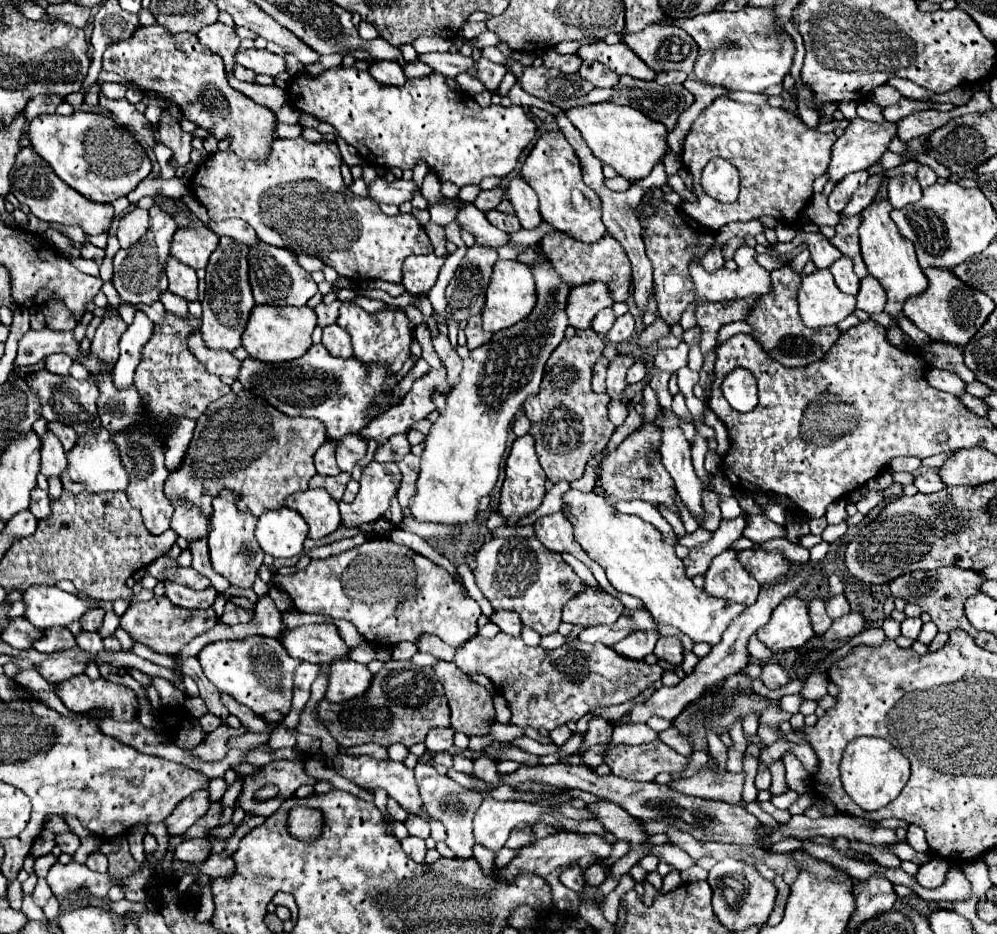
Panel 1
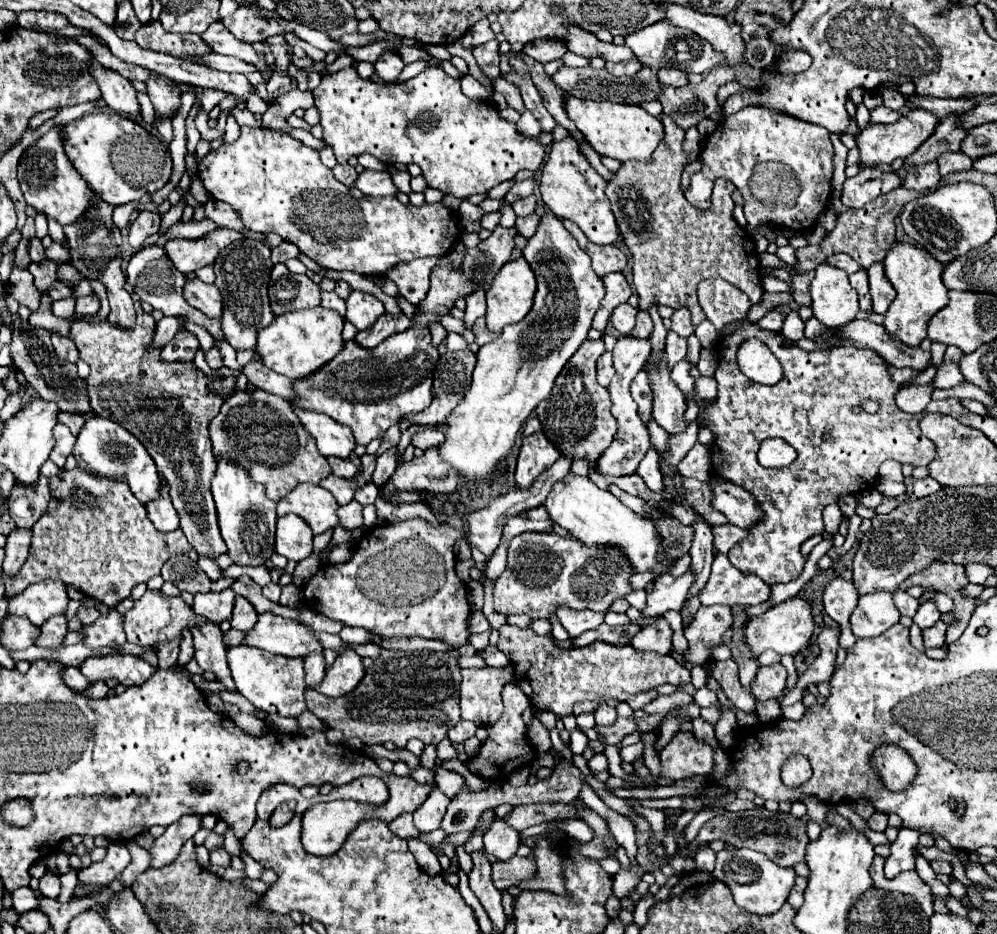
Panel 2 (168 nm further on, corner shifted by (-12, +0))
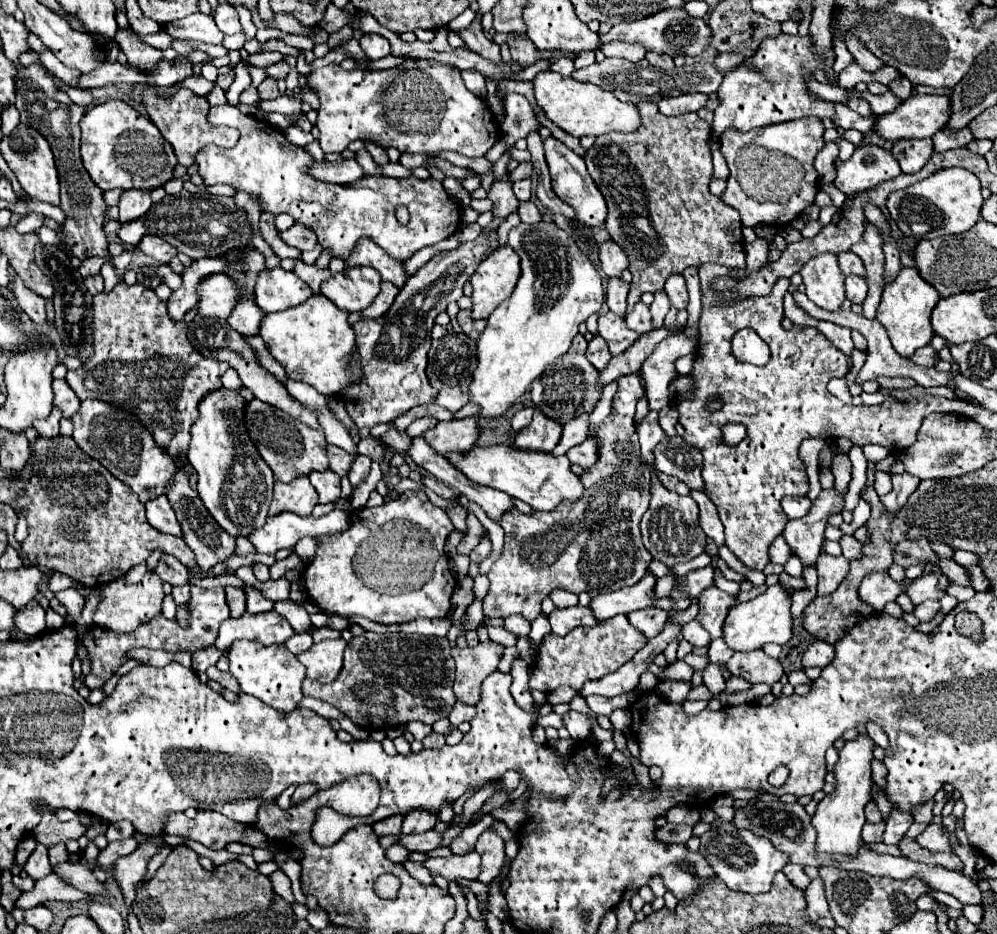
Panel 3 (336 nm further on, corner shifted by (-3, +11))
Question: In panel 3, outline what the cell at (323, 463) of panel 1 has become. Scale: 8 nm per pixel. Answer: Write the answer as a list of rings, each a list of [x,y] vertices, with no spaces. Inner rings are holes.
[[[327,444],[327,458],[329,458],[329,468],[335,474],[343,476],[343,474],[349,472],[349,468],[351,468],[351,456],[347,456],[347,452],[343,452],[341,448],[335,448],[335,446]]]

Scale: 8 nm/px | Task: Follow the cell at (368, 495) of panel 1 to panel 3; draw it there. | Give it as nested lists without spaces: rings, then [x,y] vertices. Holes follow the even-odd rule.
[[[475,418],[437,422],[435,428],[427,430],[423,438],[439,456],[447,456],[449,452],[469,452],[479,436],[479,426]]]

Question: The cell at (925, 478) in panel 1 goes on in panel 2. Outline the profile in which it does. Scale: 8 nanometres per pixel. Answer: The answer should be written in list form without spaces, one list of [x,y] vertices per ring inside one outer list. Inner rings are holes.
[[[926,477],[926,479],[914,481],[912,487],[914,487],[914,489],[912,489],[912,495],[914,495],[916,499],[920,499],[920,497],[926,497],[926,495],[936,493],[936,489],[940,489],[940,483],[936,483],[932,477]]]

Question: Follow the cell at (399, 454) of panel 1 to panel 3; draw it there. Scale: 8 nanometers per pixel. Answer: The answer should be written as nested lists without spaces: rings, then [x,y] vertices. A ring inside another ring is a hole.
[[[357,456],[353,462],[353,468],[349,472],[349,480],[351,486],[357,486],[359,482],[363,482],[371,472],[371,458],[369,456]]]

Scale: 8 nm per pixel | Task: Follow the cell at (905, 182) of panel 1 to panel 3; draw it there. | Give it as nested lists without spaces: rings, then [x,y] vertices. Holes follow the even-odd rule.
[[[925,138],[925,140],[899,140],[899,142],[893,144],[891,154],[895,156],[895,160],[899,162],[899,166],[905,174],[915,174],[931,158],[933,142],[931,142],[931,138]]]

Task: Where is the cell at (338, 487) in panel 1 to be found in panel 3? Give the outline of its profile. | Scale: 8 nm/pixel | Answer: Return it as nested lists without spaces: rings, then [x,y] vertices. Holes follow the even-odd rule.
[[[333,470],[311,472],[309,480],[319,494],[319,504],[335,502],[341,496],[341,476],[337,476]]]

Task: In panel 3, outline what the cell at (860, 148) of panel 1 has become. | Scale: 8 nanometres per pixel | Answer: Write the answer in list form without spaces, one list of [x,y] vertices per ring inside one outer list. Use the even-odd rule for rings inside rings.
[[[915,94],[893,112],[877,116],[873,132],[887,142],[931,138],[947,124],[947,118],[949,96]]]

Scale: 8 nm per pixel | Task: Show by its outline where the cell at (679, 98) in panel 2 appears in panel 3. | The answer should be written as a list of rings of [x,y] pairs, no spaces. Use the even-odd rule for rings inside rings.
[[[717,54],[715,58],[715,66],[717,68],[735,68],[739,64],[745,62],[745,56],[737,56],[737,54]]]

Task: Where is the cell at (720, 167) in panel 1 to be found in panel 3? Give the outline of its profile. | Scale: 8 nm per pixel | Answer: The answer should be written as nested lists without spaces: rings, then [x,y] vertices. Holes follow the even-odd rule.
[[[639,102],[637,106],[643,118],[643,124],[637,132],[631,134],[611,132],[607,136],[599,136],[593,148],[587,150],[585,154],[587,170],[607,200],[609,208],[609,216],[605,222],[607,232],[629,258],[629,272],[633,274],[627,298],[629,310],[633,308],[635,302],[639,302],[641,294],[645,292],[655,294],[663,290],[663,284],[671,274],[681,274],[689,266],[715,262],[731,270],[745,268],[745,246],[743,246],[745,238],[741,234],[739,212],[735,212],[719,196],[713,196],[709,192],[713,164],[707,140],[711,136],[711,126],[705,120],[701,120],[695,112],[669,118],[657,110],[657,104]]]

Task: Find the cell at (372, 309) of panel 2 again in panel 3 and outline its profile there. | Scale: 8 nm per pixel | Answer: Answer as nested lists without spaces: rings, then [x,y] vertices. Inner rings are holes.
[[[345,268],[321,284],[321,294],[337,308],[347,312],[361,312],[379,294],[381,278],[373,268]]]

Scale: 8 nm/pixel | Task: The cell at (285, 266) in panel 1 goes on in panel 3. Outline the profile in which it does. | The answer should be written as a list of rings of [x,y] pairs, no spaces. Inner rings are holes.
[[[281,266],[263,270],[255,284],[255,300],[263,312],[279,312],[297,306],[313,296],[311,288],[295,274]]]

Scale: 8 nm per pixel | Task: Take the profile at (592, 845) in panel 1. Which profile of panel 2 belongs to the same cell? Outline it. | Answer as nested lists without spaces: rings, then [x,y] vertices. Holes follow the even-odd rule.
[[[512,857],[508,863],[492,863],[492,881],[496,889],[516,887],[520,881],[536,877],[536,863],[534,857]]]

